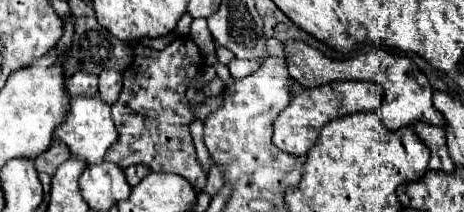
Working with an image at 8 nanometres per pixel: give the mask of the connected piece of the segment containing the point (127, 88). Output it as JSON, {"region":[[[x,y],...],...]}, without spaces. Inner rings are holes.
{"region":[[[179,36],[163,52],[139,44],[135,48],[133,64],[123,72],[121,96],[115,106],[111,106],[119,140],[107,150],[103,160],[119,164],[119,168],[143,164],[153,172],[173,172],[183,176],[197,192],[203,190],[207,184],[207,170],[197,162],[189,132],[189,124],[195,120],[195,114],[185,98],[191,80],[203,70],[203,66],[201,50],[189,36]],[[163,140],[167,140],[167,146]]]}

